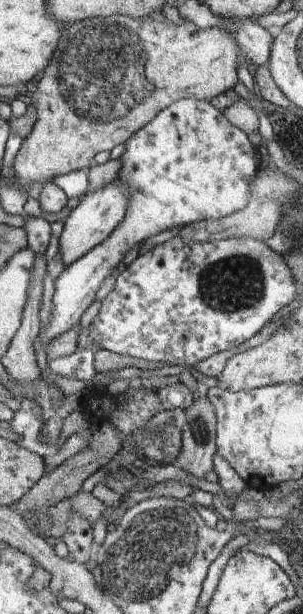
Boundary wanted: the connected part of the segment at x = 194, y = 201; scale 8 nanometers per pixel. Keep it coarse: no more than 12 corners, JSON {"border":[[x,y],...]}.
{"border":[[180,99],[125,143],[128,212],[54,280],[40,338],[76,329],[128,252],[250,204],[257,147]]}

